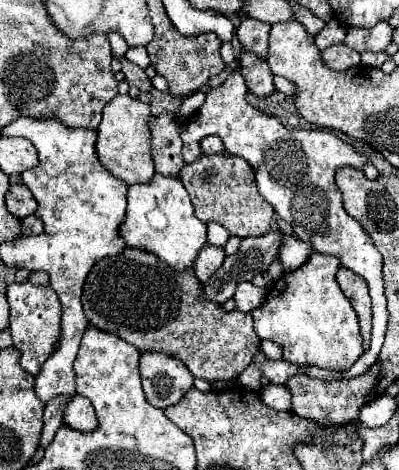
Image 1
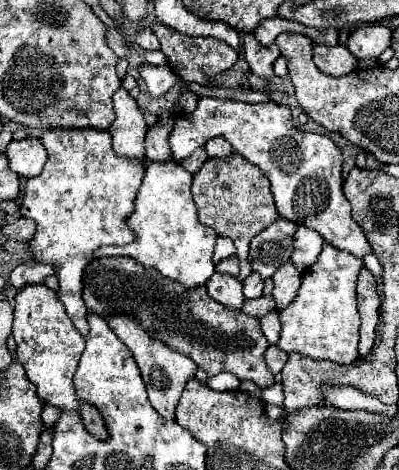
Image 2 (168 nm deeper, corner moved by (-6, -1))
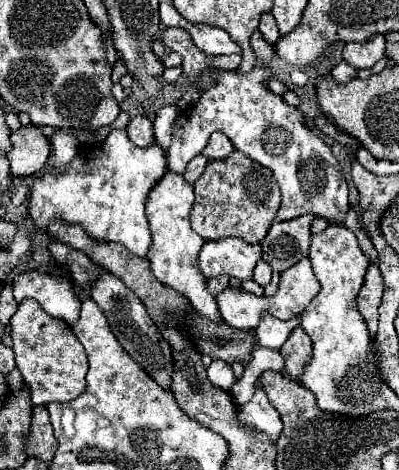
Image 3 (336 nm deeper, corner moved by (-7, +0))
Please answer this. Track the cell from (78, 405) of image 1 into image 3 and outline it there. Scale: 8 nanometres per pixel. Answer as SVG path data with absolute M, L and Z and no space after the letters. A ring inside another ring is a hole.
M33 299L19 303L19 309L11 317L11 339L17 367L23 381L31 389L33 405L47 405L53 401L73 401L85 391L87 355L73 329L43 311Z

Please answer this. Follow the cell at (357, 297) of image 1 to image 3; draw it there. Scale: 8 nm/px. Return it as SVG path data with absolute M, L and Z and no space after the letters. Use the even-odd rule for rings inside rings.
M371 263L365 275L365 283L357 295L357 309L363 315L371 337L375 337L377 333L377 307L381 303L381 295L383 295L383 277L379 267Z

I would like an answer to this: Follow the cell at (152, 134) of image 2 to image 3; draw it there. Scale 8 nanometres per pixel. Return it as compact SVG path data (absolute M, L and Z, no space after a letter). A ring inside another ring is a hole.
M137 115L129 121L127 125L127 133L129 133L129 139L137 145L137 147L149 147L149 143L155 141L153 137L153 123L145 117L145 115Z

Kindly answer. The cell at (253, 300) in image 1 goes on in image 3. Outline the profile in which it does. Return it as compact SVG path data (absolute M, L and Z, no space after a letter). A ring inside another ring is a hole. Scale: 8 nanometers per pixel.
M261 259L257 265L255 265L255 271L253 271L253 281L259 283L261 287L265 287L269 281L271 281L271 267Z

